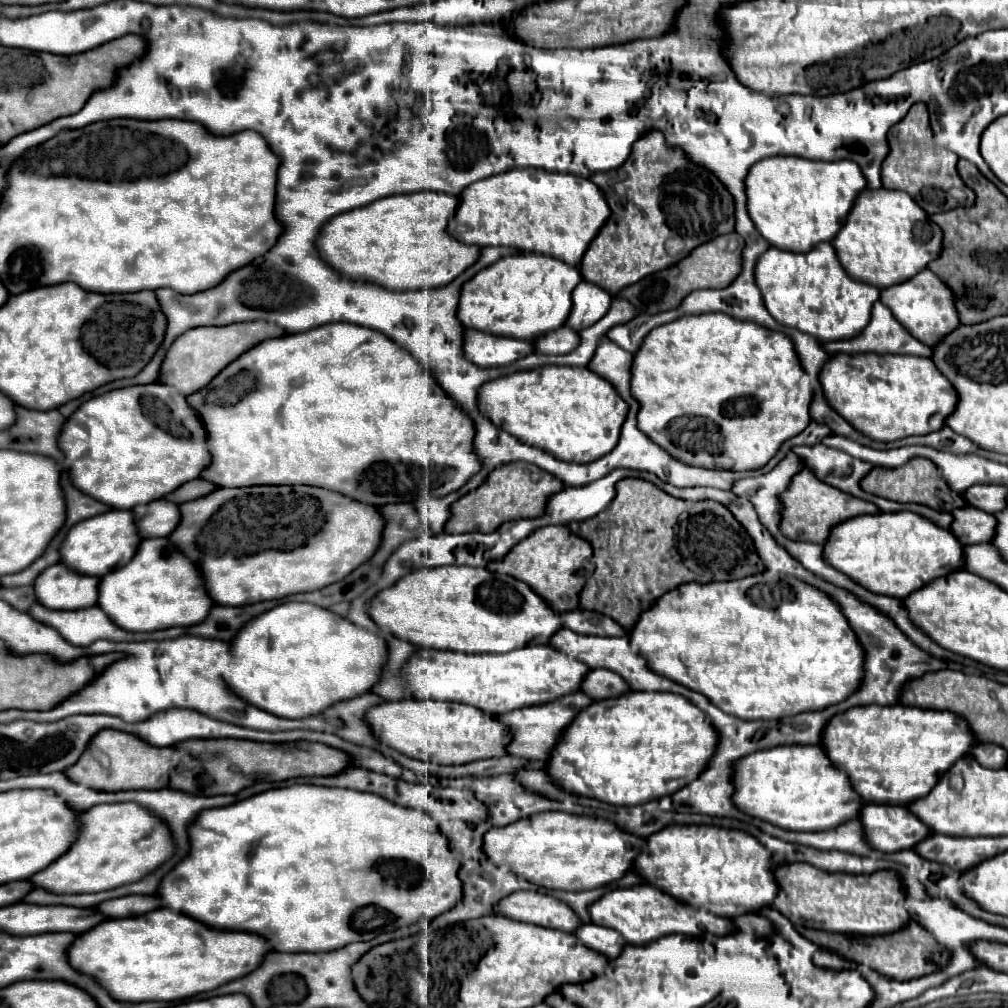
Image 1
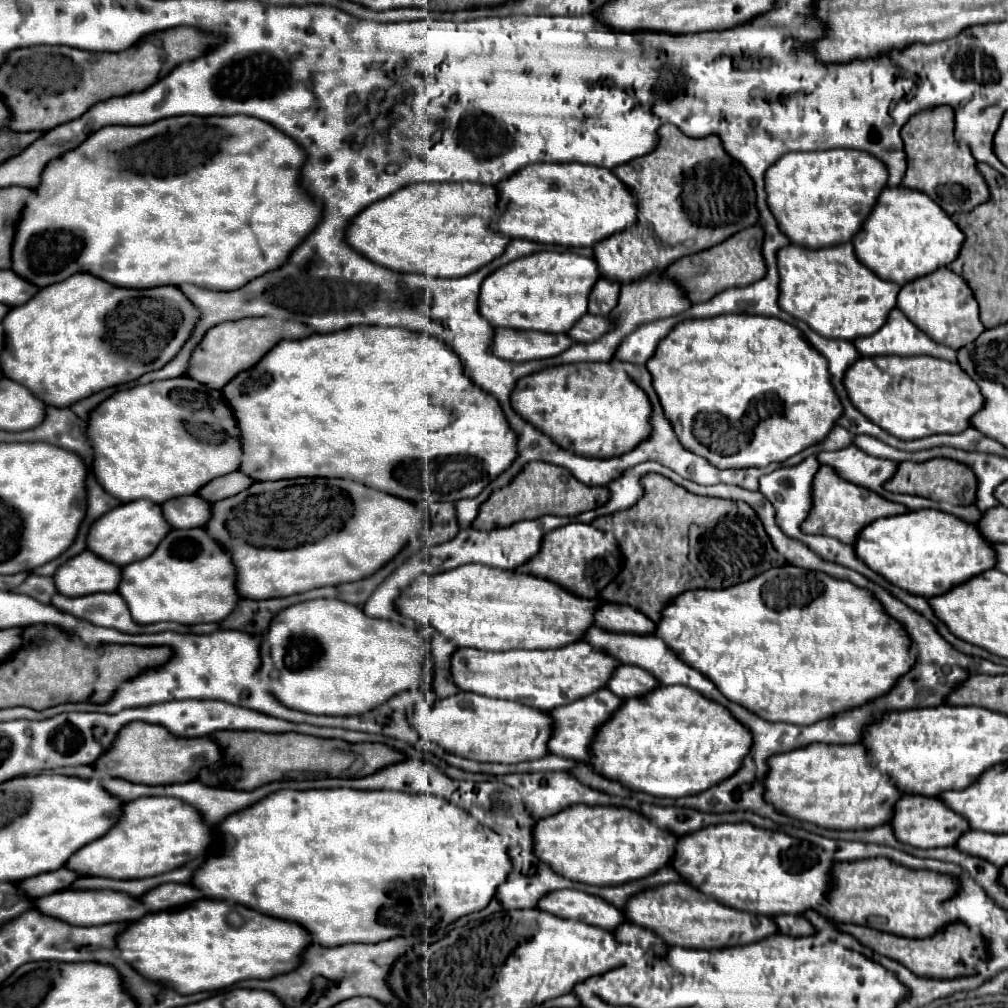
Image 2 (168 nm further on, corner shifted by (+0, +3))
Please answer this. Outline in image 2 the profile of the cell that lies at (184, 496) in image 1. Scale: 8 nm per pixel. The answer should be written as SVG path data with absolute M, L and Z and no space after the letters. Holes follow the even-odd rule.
M235 471L235 473L229 473L229 475L213 479L197 495L207 499L207 501L221 501L225 497L231 497L233 493L239 493L241 489L247 489L249 485L253 485L251 477L245 477L245 473Z

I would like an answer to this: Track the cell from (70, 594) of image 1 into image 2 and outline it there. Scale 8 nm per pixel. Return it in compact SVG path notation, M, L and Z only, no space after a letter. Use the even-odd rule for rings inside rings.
M89 551L69 559L55 573L59 593L67 597L115 591L117 581L121 581L121 567L109 565L109 561L101 561L101 557L93 557Z

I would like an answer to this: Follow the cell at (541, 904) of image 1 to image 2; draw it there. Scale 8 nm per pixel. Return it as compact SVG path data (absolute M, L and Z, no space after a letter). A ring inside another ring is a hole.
M563 889L557 893L549 893L539 901L539 909L545 909L563 919L583 921L587 925L595 925L601 929L617 929L625 923L625 913L605 899L579 891L579 889Z

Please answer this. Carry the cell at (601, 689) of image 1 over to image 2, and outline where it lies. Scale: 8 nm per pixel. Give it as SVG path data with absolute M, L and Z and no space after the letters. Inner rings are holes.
M621 665L621 669L617 669L607 683L607 689L623 699L641 697L645 693L651 693L655 687L659 687L657 679L635 665Z

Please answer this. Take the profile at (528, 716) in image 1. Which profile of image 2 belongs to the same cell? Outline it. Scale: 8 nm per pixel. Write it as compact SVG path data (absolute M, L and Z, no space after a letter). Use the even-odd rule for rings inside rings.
M601 689L591 693L589 697L583 697L571 705L563 705L551 711L551 717L555 719L553 725L553 737L549 739L549 751L559 755L559 757L567 757L567 759L575 759L575 761L587 761L591 759L591 743L597 735L597 729L609 721L609 717L623 705L623 699L617 697L613 691L609 689Z

